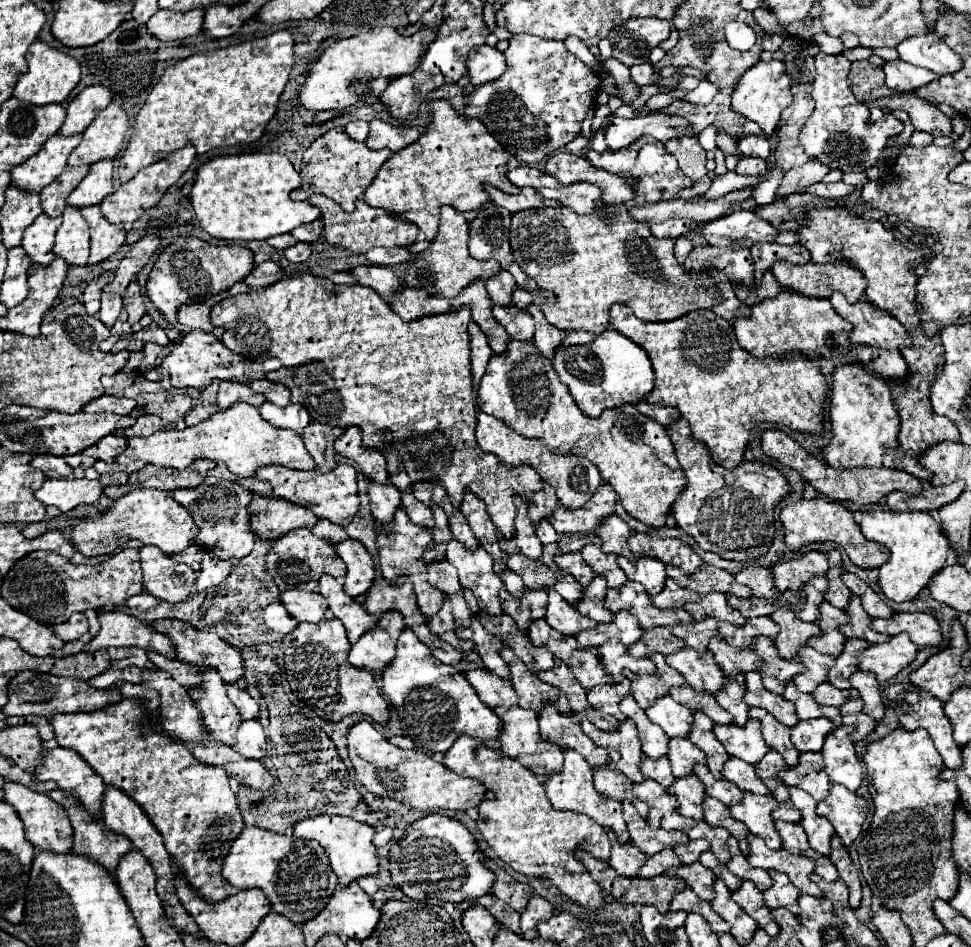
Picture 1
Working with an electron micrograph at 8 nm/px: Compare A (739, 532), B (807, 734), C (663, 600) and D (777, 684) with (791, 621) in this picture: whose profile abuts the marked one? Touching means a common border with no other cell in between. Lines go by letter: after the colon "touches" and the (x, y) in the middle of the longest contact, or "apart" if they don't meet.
A: apart
B: apart
C: apart
D: touches (787, 659)

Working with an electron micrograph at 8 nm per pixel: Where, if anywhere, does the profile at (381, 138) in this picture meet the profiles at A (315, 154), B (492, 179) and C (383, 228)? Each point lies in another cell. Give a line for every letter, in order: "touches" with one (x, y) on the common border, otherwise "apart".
A: touches (377, 149)
B: touches (409, 145)
C: apart

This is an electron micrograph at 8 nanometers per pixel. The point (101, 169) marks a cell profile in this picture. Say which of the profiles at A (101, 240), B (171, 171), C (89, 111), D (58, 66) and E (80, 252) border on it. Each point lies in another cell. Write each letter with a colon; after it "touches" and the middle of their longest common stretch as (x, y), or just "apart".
A: touches (89, 205)
B: touches (107, 195)
C: apart
D: apart
E: touches (73, 205)

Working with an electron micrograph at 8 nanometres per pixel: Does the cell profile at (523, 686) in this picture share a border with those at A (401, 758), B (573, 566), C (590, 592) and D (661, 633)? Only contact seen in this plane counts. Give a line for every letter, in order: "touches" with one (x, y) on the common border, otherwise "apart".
A: apart
B: apart
C: apart
D: apart

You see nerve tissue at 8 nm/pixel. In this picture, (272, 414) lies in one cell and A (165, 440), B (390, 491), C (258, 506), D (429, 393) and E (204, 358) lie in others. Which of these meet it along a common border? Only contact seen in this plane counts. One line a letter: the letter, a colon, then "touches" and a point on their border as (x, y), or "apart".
A: touches (275, 425)
B: apart
C: apart
D: touches (303, 406)
E: apart

